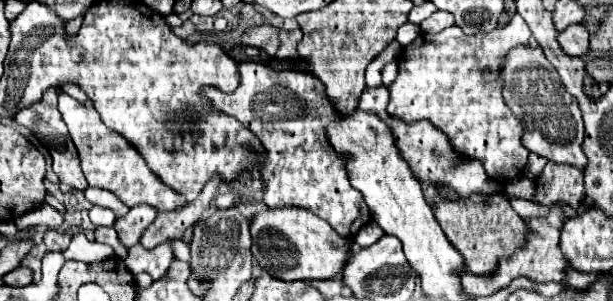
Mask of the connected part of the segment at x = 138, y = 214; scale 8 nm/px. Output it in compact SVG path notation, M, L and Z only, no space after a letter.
M139 205L139 207L133 207L127 215L123 215L121 219L115 221L115 231L119 233L119 239L123 243L125 249L133 247L139 243L143 231L153 223L155 219L155 209L151 209L149 205Z

